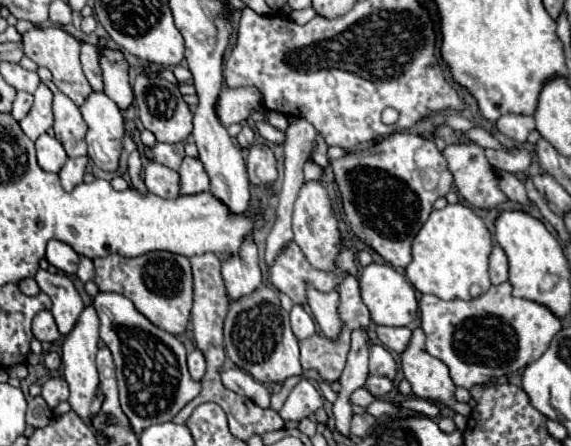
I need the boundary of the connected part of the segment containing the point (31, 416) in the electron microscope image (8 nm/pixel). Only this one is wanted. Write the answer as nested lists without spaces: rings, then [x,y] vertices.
[[[38,395],[38,397],[32,397],[28,401],[28,411],[26,411],[26,423],[32,425],[34,429],[38,427],[44,427],[48,421],[52,419],[52,411],[48,407],[48,403],[44,403],[44,399]]]

